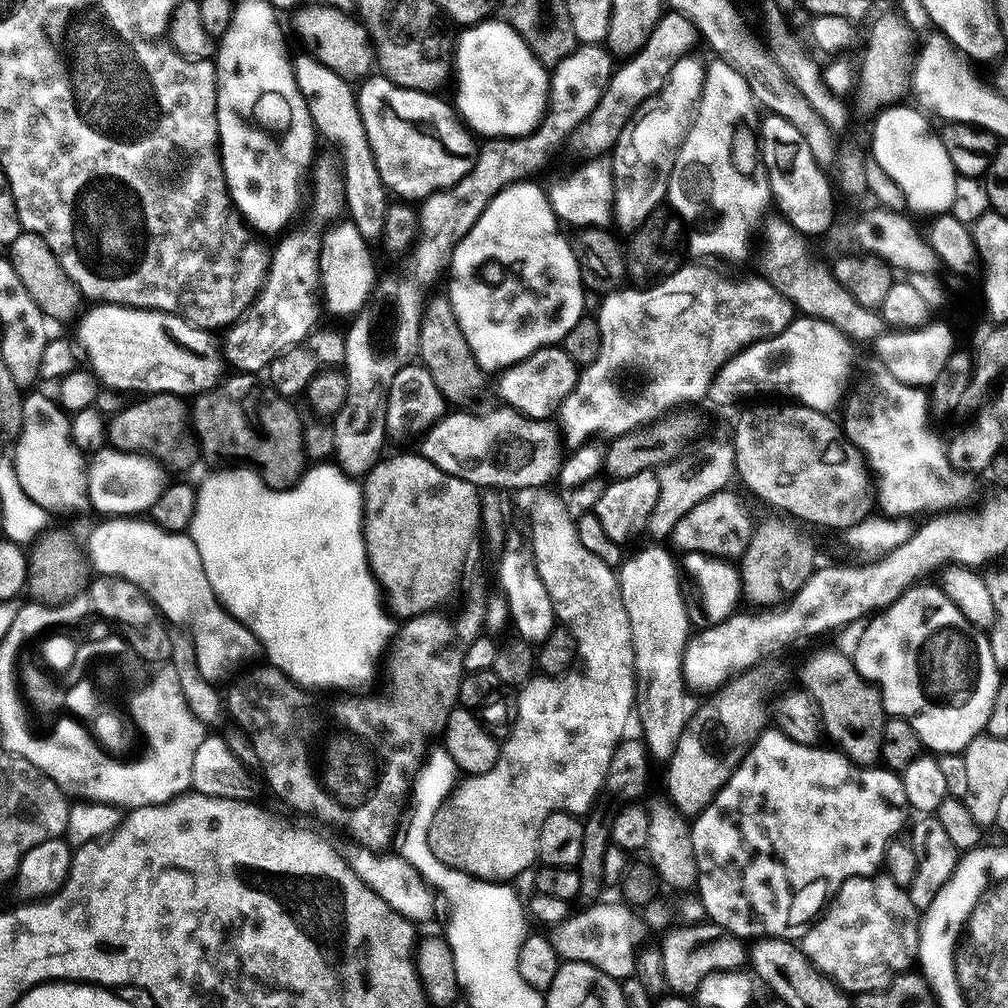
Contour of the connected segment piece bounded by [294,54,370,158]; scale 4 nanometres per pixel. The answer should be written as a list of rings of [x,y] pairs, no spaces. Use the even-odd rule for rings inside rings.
[[[303,55],[294,60],[297,86],[309,107],[310,118],[313,119],[319,139],[329,140],[336,147],[337,157],[367,157],[370,152],[370,128],[360,116],[353,85],[323,65],[315,56]]]

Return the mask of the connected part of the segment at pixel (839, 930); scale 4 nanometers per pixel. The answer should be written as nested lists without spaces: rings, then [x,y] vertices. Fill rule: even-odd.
[[[888,873],[848,878],[813,923],[820,928],[820,965],[816,970],[825,977],[834,978],[840,984],[838,986],[849,994],[886,988],[893,977],[907,971],[919,955],[922,928],[918,926],[918,916],[920,910],[911,902],[907,889],[896,884]]]

